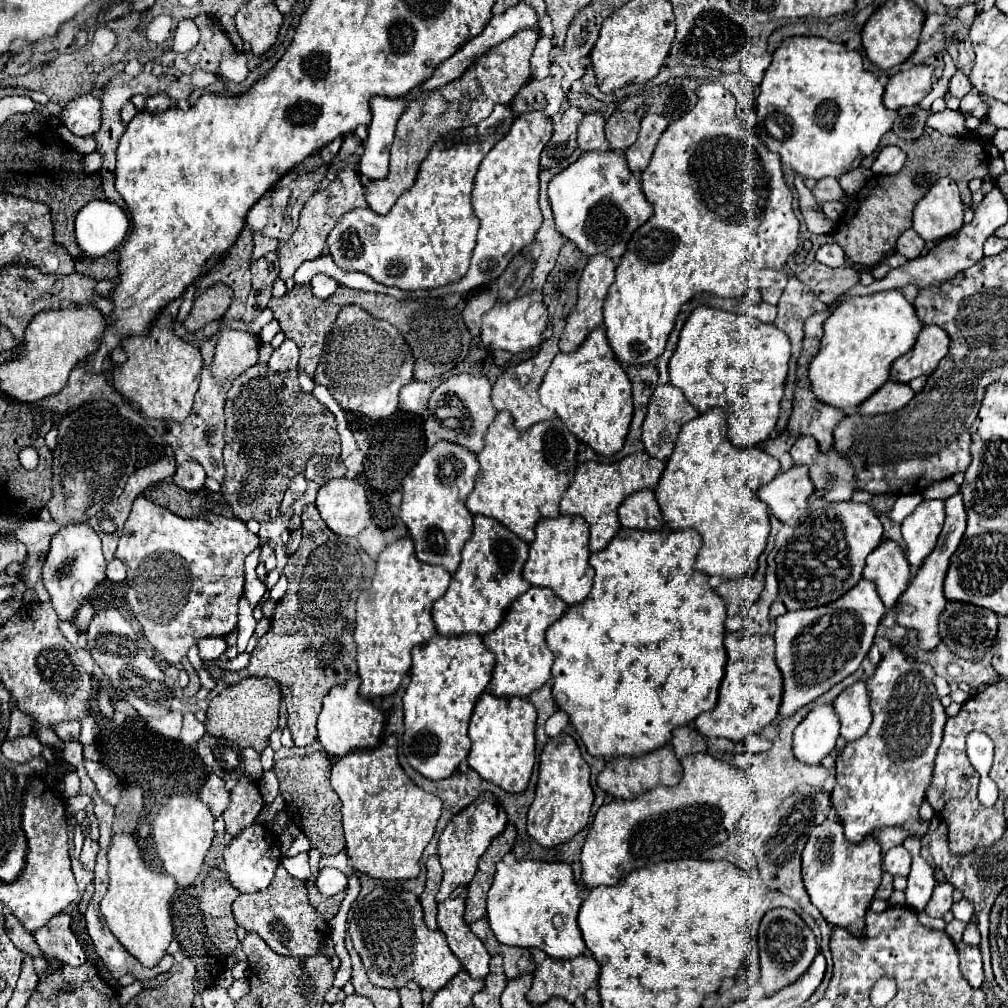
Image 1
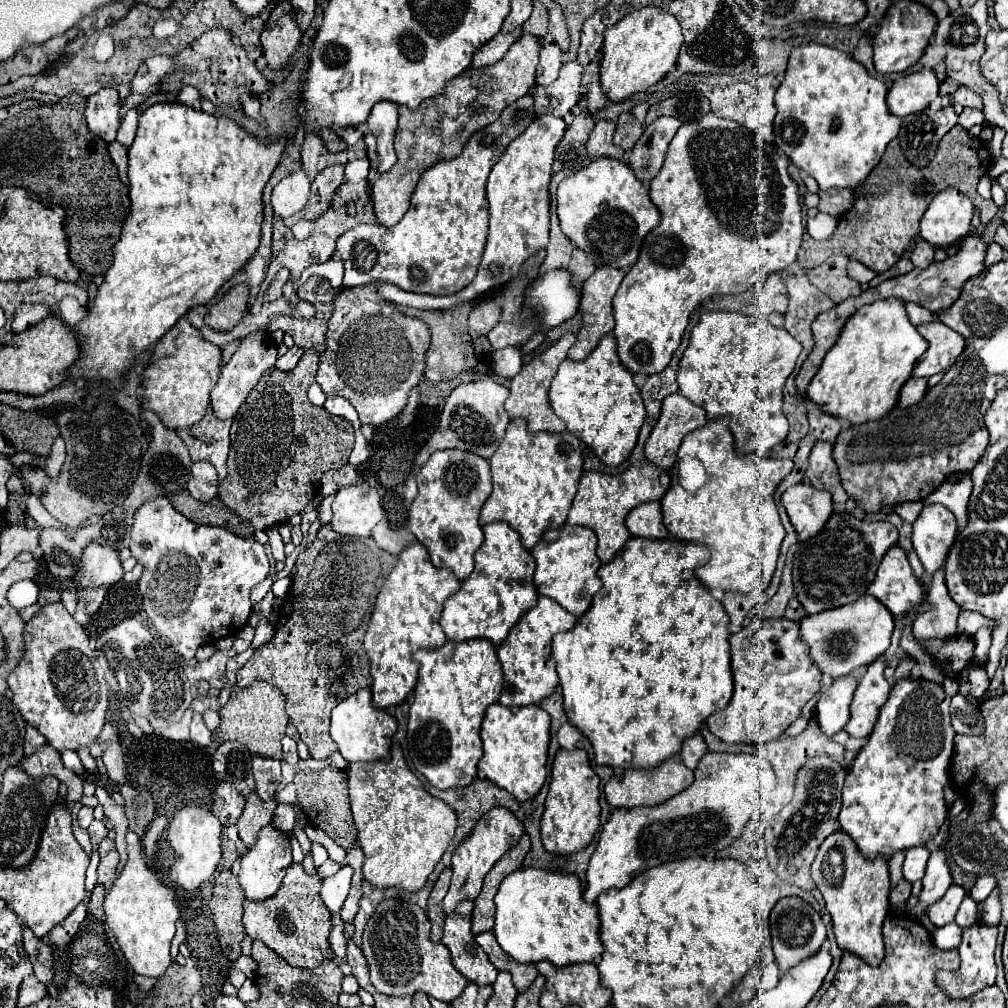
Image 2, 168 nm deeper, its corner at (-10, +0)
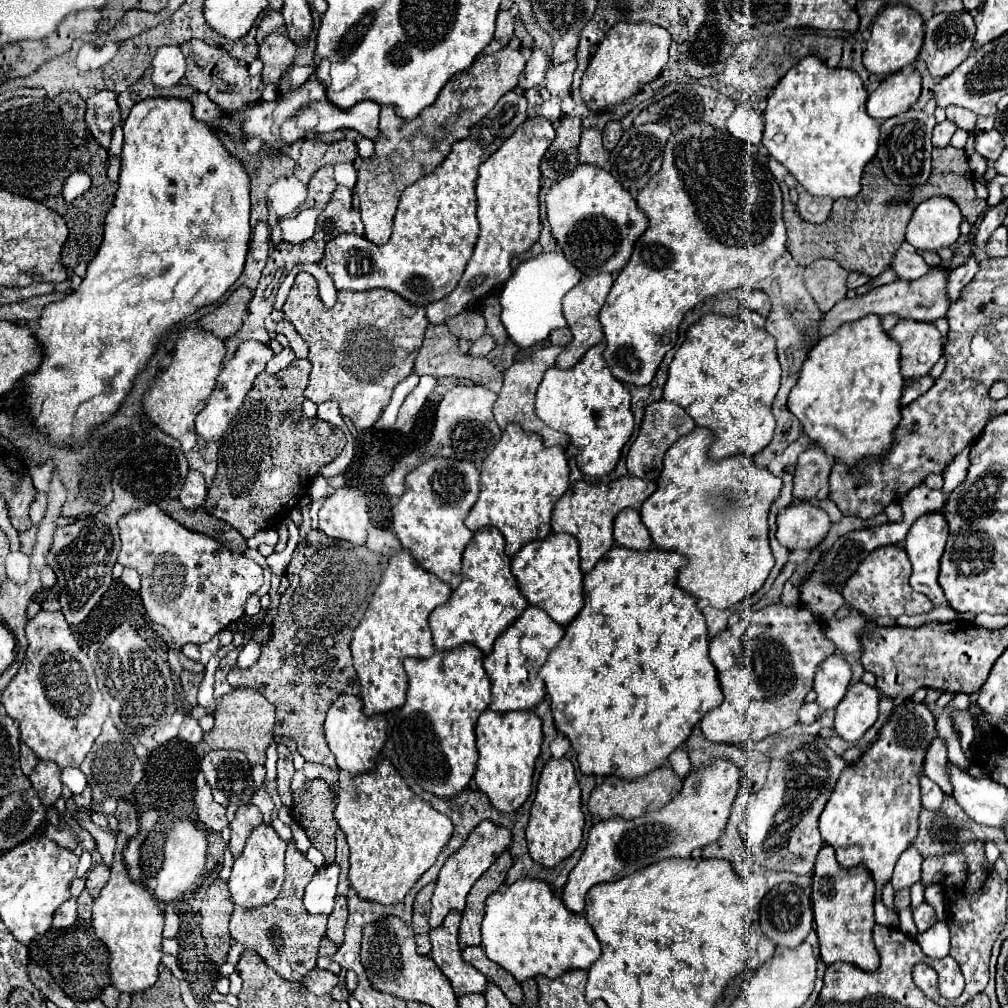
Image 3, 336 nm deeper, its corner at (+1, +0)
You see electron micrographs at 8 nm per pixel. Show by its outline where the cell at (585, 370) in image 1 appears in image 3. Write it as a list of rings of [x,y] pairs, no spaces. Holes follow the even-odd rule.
[[[597,344],[585,352],[581,362],[569,370],[549,368],[537,388],[535,414],[553,430],[561,430],[571,438],[577,448],[577,466],[583,474],[591,478],[607,476],[615,470],[621,448],[633,434],[633,414],[631,414],[631,394],[625,390],[609,366],[603,360],[603,344]]]

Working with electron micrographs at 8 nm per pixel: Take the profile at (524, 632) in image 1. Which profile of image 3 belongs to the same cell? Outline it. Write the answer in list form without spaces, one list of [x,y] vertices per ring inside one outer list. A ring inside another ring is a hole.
[[[529,606],[519,620],[509,626],[501,638],[497,638],[493,652],[485,656],[483,668],[491,680],[491,710],[509,712],[509,710],[533,710],[545,696],[545,684],[537,676],[539,668],[545,664],[549,652],[563,638],[563,628],[555,624],[541,608]]]

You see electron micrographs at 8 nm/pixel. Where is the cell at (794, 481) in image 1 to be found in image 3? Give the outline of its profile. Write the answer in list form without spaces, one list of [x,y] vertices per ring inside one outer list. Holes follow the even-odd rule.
[[[795,502],[777,518],[777,540],[787,550],[817,548],[831,528],[829,516],[813,502]]]

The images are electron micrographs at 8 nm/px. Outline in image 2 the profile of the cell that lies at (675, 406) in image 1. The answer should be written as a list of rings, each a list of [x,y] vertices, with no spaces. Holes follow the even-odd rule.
[[[680,392],[666,396],[662,402],[660,418],[652,428],[652,434],[644,448],[646,458],[652,464],[658,464],[660,468],[670,470],[676,462],[676,452],[684,436],[704,426],[706,422],[708,420],[706,420],[704,408],[696,406]]]

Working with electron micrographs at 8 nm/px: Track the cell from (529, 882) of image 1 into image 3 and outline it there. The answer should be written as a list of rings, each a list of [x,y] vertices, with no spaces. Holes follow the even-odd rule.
[[[531,878],[501,886],[497,894],[487,898],[481,936],[485,956],[507,970],[517,982],[537,976],[555,980],[567,970],[589,970],[601,956],[601,946],[585,916],[569,912],[545,882]]]

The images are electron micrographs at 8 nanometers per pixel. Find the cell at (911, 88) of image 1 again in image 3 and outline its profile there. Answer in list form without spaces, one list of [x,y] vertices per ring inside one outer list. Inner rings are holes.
[[[917,70],[911,74],[895,72],[887,76],[877,86],[877,90],[869,94],[867,114],[883,122],[901,112],[907,112],[917,102],[919,94],[921,94],[921,76]]]

